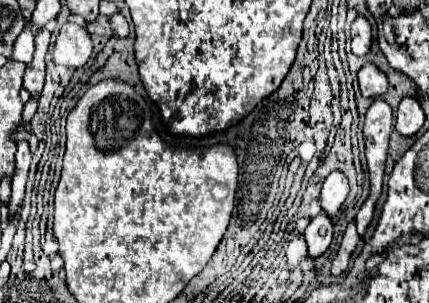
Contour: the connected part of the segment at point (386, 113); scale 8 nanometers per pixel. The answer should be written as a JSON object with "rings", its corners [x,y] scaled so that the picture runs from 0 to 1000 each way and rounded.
{"rings":[[[874,327],[855,373],[846,406],[846,452],[851,452],[851,525],[860,551],[865,584],[865,637],[855,663],[841,677],[828,729],[832,729],[832,769],[846,776],[855,743],[869,723],[874,670],[888,644],[893,617],[893,571],[897,571],[897,525],[902,525],[902,485],[907,485],[907,439],[911,439],[911,353],[893,327]]]}

